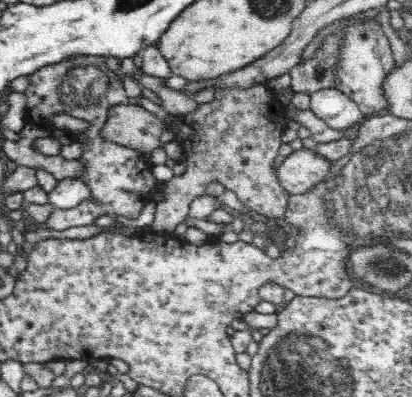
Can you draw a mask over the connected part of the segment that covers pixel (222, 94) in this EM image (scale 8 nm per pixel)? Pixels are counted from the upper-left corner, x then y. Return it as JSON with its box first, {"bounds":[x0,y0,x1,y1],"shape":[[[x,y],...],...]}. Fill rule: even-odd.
{"bounds":[151,84,289,233],"shape":[[[265,84],[248,89],[225,89],[215,93],[213,104],[199,105],[195,114],[176,118],[177,142],[183,150],[187,170],[164,186],[166,197],[155,207],[151,228],[154,233],[170,233],[190,214],[191,203],[206,193],[206,186],[219,182],[237,194],[249,209],[263,214],[272,222],[282,220],[288,209],[289,194],[277,179],[274,162],[283,143],[287,122],[276,93]]]}

